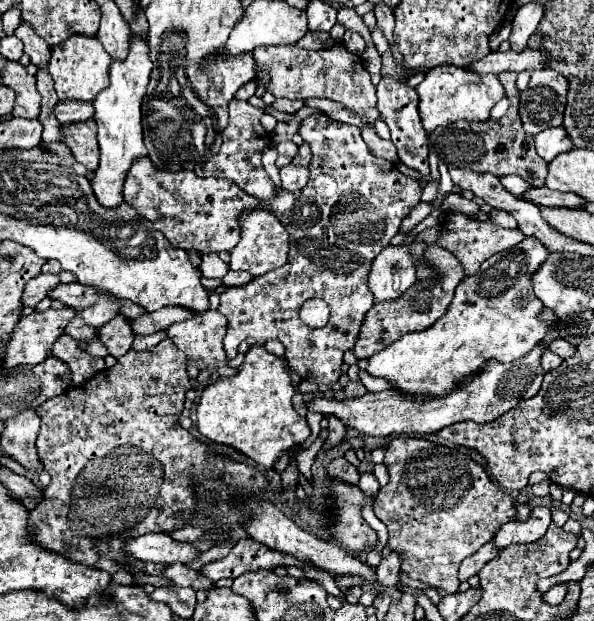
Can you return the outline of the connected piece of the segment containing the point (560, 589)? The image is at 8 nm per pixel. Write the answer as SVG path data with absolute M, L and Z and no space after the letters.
M556 584L556 586L552 586L552 588L544 594L544 600L546 600L548 604L560 604L562 598L564 598L564 594L566 594L566 586L564 586L564 584Z

